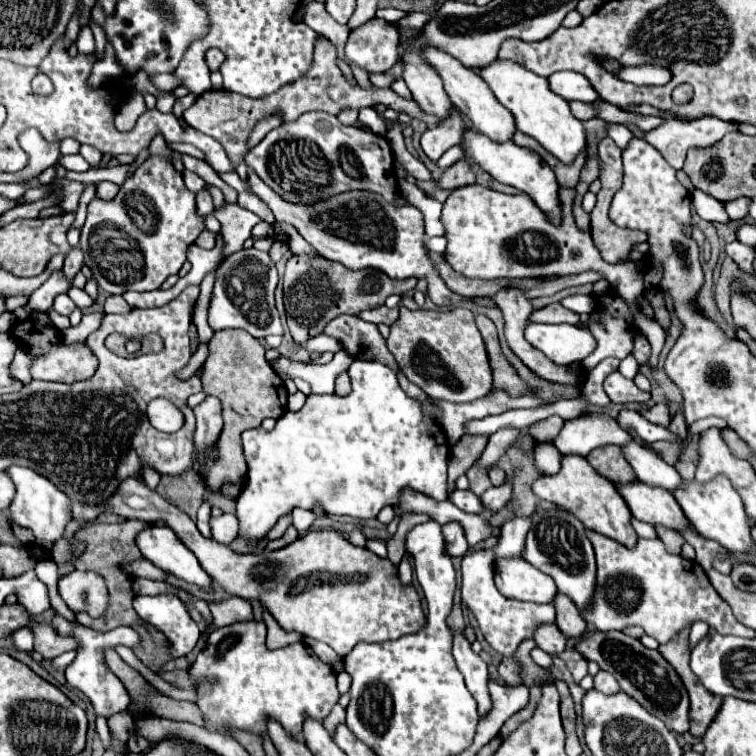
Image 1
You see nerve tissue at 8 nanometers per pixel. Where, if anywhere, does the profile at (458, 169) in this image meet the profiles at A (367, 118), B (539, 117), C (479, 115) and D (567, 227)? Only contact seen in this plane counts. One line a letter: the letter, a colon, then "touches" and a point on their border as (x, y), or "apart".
A: apart
B: apart
C: apart
D: touches (462, 186)

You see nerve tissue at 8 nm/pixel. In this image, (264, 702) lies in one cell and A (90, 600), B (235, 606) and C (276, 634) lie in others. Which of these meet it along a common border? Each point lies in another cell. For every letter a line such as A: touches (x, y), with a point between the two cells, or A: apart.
A: apart
B: touches (234, 622)
C: touches (276, 648)

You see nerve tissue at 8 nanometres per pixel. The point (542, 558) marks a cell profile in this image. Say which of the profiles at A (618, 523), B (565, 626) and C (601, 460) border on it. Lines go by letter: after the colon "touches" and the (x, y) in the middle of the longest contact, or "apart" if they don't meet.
A: touches (573, 516)
B: touches (570, 598)
C: apart

